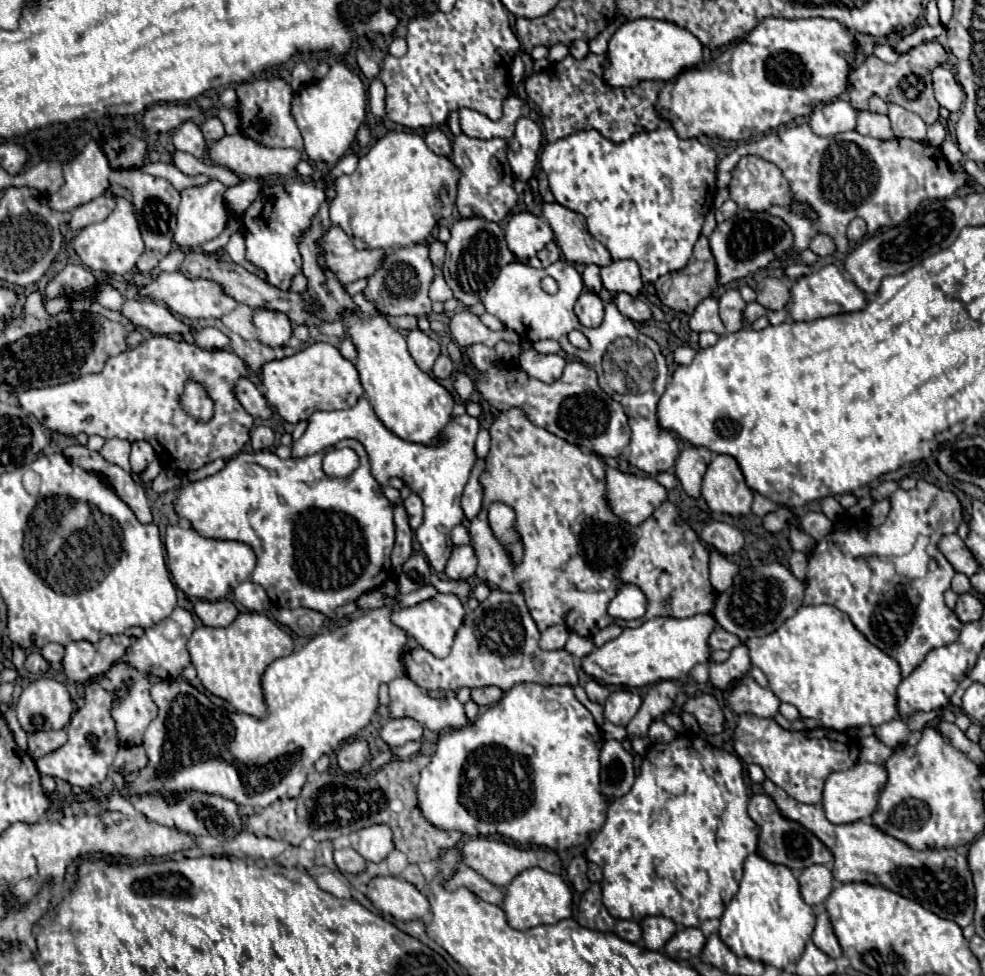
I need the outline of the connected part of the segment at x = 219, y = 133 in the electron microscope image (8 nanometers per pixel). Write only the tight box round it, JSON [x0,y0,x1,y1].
[200,118,224,140]

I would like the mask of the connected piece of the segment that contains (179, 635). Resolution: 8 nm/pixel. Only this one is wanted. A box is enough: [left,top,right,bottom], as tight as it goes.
[126,606,196,678]

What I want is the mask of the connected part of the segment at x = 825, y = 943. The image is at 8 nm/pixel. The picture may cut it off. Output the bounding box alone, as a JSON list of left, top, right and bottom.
[812,912,842,960]

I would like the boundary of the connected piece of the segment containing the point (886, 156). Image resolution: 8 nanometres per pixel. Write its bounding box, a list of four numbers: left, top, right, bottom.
[718,124,968,254]

